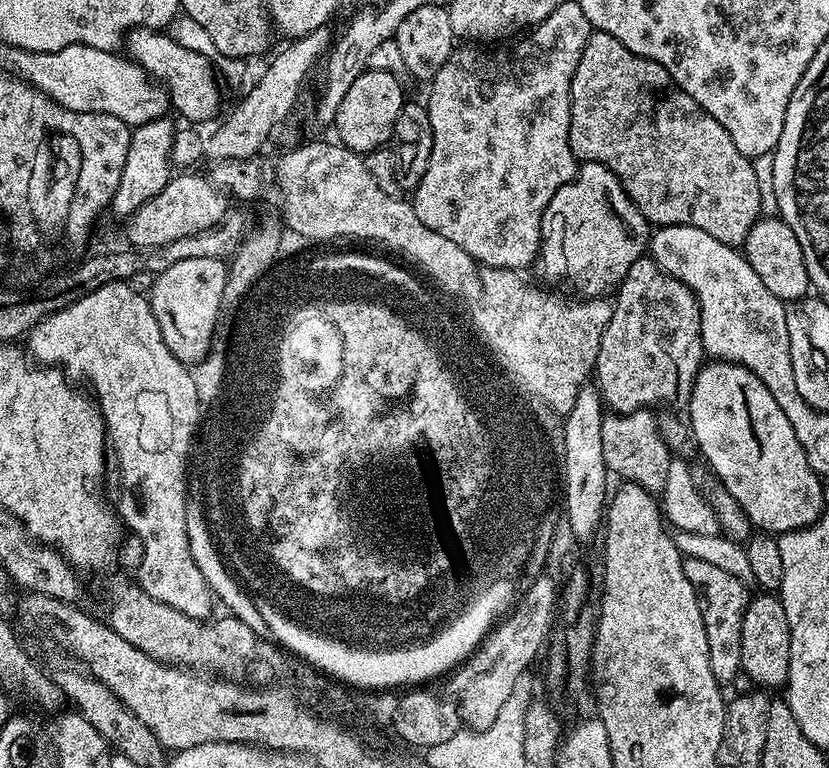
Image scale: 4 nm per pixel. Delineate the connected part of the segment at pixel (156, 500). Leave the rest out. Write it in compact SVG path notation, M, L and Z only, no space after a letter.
M128 282L107 284L98 290L94 290L94 294L86 294L86 298L78 298L78 302L50 314L45 320L34 325L31 332L27 333L26 341L28 340L28 344L26 343L26 348L31 359L37 365L55 366L67 373L73 381L80 382L80 379L84 379L92 387L90 392L104 419L106 440L111 451L112 448L116 451L116 468L120 471L121 492L116 496L116 504L114 500L114 508L121 521L127 527L129 524L136 531L137 538L144 543L144 549L140 552L140 577L138 577L140 588L146 590L146 594L150 594L150 598L158 598L158 602L166 602L166 606L174 606L174 610L182 610L182 614L186 614L190 618L206 620L213 615L212 602L214 603L214 595L206 582L206 578L202 576L202 571L198 570L198 565L194 562L194 555L191 554L190 550L190 539L187 538L186 526L189 453L193 449L200 427L202 392L196 389L196 380L188 373L191 372L189 365L183 364L178 358L174 358L174 354L170 354L170 346L166 346L166 342L162 342L162 330L158 330L158 322L152 313L149 297L145 293L143 296L142 293L135 292L132 287L133 285Z

